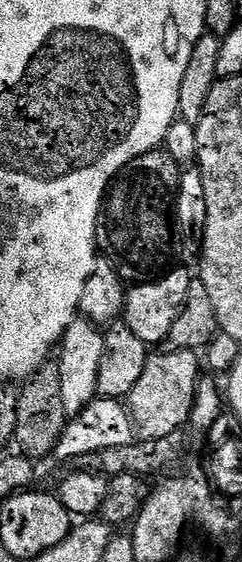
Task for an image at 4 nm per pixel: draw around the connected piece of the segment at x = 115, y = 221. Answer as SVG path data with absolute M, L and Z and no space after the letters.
M165 147L153 149L122 168L121 173L106 190L106 200L98 215L98 239L96 249L105 260L114 266L123 282L131 286L142 285L145 281L156 281L175 268L180 257L180 237L176 232L175 213L180 165Z

